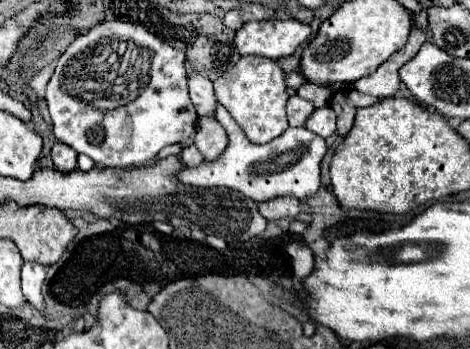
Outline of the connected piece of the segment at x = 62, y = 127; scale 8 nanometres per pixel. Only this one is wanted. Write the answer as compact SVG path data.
M123 20L101 22L67 46L47 84L45 100L49 104L57 140L79 154L87 154L95 164L109 168L145 166L161 148L169 144L185 144L195 130L195 108L185 78L185 54L171 48L143 26Z

